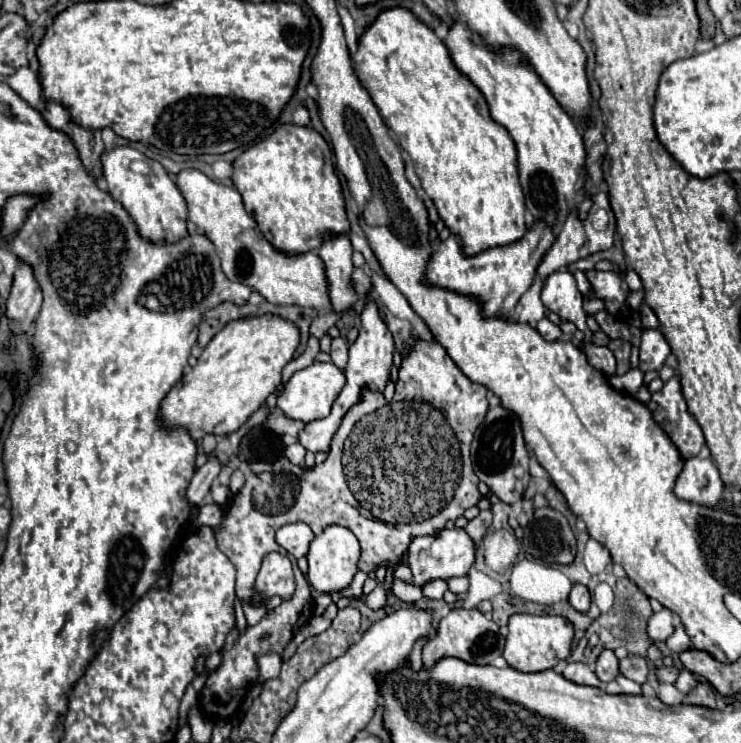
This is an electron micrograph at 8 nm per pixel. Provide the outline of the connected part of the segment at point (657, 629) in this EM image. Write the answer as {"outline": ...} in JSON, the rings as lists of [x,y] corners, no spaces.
{"outline":[[[662,609],[660,613],[654,613],[648,621],[648,635],[652,641],[666,641],[674,633],[672,625],[672,611]]]}

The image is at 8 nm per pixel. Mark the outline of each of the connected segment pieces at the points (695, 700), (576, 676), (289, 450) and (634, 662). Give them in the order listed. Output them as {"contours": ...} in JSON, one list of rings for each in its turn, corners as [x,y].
{"contours":[[[[698,683],[696,689],[684,697],[684,703],[686,705],[700,705],[700,707],[716,709],[716,697],[714,697],[712,685],[710,683]]],[[[568,663],[566,669],[562,671],[562,675],[572,681],[572,683],[578,683],[578,685],[592,685],[592,687],[602,687],[600,679],[596,677],[596,673],[584,665],[584,663]]],[[[294,443],[294,445],[286,447],[286,457],[288,457],[294,465],[304,465],[304,455],[306,455],[306,449],[304,449],[300,443]]],[[[626,657],[620,661],[620,673],[626,675],[628,679],[636,681],[636,683],[644,683],[646,681],[646,675],[648,675],[648,665],[646,665],[646,659],[642,657]]]]}

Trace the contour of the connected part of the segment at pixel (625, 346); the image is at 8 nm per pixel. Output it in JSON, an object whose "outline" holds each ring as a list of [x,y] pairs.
{"outline":[[[616,339],[616,341],[610,341],[608,347],[612,349],[612,353],[616,355],[616,361],[618,361],[616,375],[624,375],[626,371],[630,371],[630,367],[628,367],[628,357],[630,357],[630,347],[632,347],[632,345],[630,345],[628,341]]]}

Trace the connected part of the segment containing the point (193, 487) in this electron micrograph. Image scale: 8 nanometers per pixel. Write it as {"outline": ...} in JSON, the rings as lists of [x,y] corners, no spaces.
{"outline":[[[208,453],[208,461],[196,469],[192,481],[190,481],[190,487],[188,487],[188,501],[192,505],[200,505],[206,497],[206,493],[210,491],[210,485],[212,481],[218,477],[222,469],[222,463],[218,461],[218,457],[212,453]]]}

